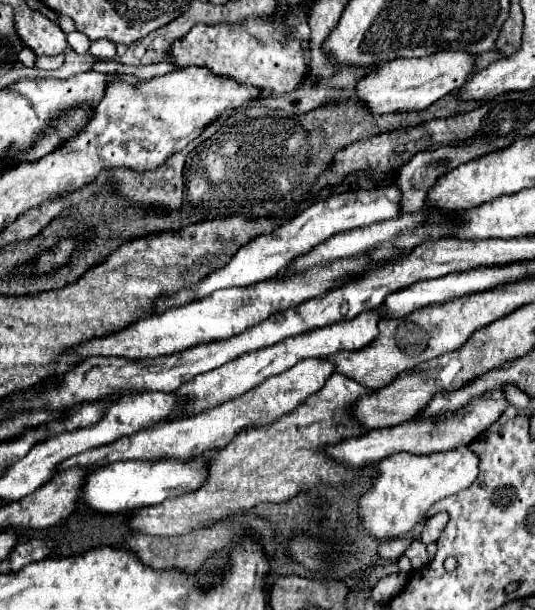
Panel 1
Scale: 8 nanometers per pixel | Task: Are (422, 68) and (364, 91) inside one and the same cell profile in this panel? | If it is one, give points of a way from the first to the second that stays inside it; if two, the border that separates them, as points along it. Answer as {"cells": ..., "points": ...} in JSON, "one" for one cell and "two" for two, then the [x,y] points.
{"cells":"one","points":[[393,74]]}

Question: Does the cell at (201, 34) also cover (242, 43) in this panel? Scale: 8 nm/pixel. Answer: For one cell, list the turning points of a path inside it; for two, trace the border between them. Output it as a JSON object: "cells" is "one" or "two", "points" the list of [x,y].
{"cells":"one","points":[[215,53],[241,46]]}

